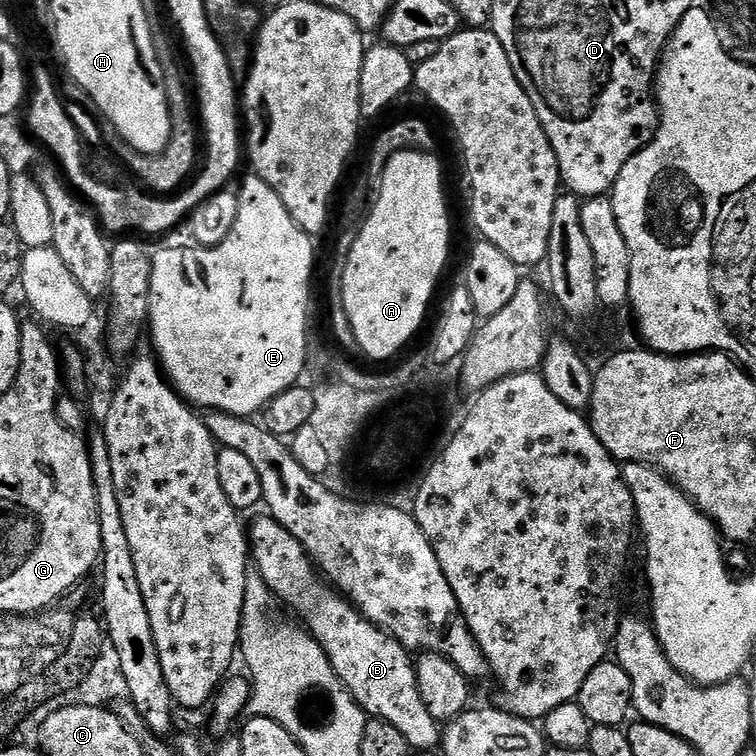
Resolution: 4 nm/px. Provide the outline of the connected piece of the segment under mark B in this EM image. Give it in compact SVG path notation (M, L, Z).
M264 514L261 520L253 522L252 528L250 524L250 560L261 572L273 597L277 601L289 604L304 619L302 624L308 635L313 636L324 648L324 653L334 666L337 678L347 686L348 692L359 702L365 713L369 717L385 720L390 722L390 726L395 726L402 734L402 738L406 738L409 749L432 748L435 744L437 747L438 721L430 718L430 710L426 710L426 705L422 703L422 694L418 694L416 666L409 649L389 636L384 629L371 624L343 595L333 591L318 575L304 547L278 521L272 519L271 515Z

